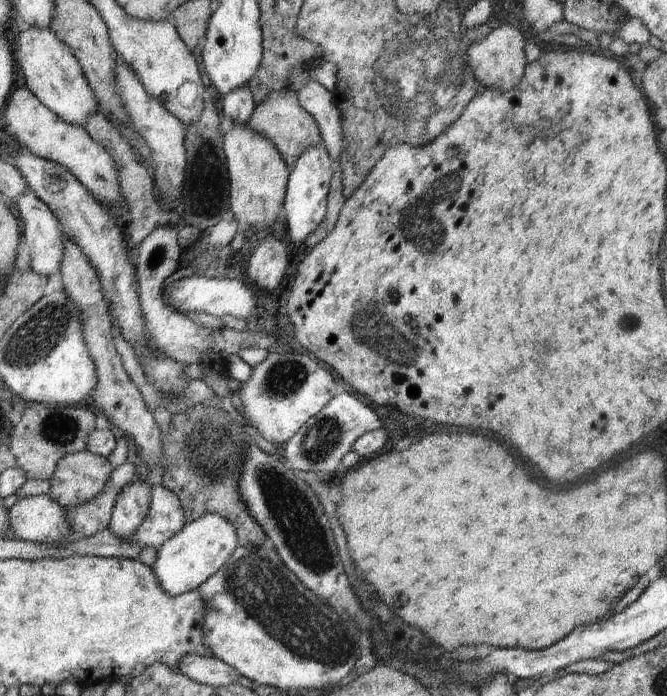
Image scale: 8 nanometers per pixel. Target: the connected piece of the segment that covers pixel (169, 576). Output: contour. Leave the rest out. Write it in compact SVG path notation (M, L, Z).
M206 514L194 522L185 524L178 534L174 534L157 549L152 572L160 588L173 597L200 588L205 580L230 560L232 552L238 547L236 536L236 528L220 514Z

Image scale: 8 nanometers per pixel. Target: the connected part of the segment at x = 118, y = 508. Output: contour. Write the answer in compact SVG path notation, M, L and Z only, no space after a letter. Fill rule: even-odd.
M147 481L128 482L114 502L109 529L119 539L130 538L142 524L150 508L150 499L151 485Z

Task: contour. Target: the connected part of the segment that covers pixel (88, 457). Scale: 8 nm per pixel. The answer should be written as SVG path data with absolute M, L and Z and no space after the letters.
M92 451L70 453L58 460L56 470L54 470L52 478L48 480L50 482L50 494L48 496L56 504L60 504L68 510L82 506L86 502L94 500L104 490L112 471L112 466L106 457L94 454Z

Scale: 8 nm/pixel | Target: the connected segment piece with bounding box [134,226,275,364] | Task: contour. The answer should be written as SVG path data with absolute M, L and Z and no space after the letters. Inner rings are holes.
M162 226L153 230L139 245L138 258L135 272L138 278L138 299L144 326L146 326L146 338L150 340L150 346L156 354L162 354L174 362L180 364L201 363L204 356L218 354L222 360L232 354L237 354L245 348L266 349L274 347L272 336L259 332L232 330L228 327L206 328L196 326L186 314L175 311L163 302L162 287L164 280L179 269L179 259L183 250L178 246L178 228L174 226Z

